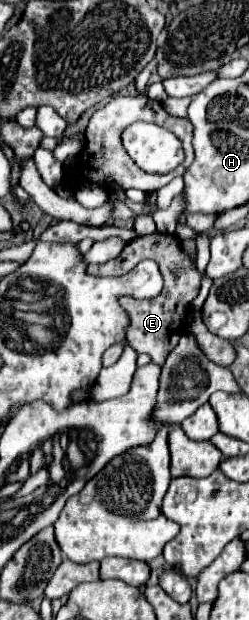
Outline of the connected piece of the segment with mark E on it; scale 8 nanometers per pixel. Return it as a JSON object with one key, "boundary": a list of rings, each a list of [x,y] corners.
{"boundary":[[[160,233],[138,237],[136,241],[130,241],[116,259],[112,259],[112,261],[108,261],[104,265],[88,265],[88,273],[90,275],[120,275],[120,273],[128,273],[142,259],[152,259],[152,261],[158,263],[158,267],[162,271],[162,277],[164,277],[164,289],[162,289],[162,293],[158,297],[154,297],[150,301],[138,301],[138,299],[132,299],[132,297],[122,297],[120,305],[130,315],[128,343],[132,345],[132,349],[136,353],[148,353],[152,357],[152,361],[162,367],[166,357],[170,355],[170,349],[174,349],[174,345],[176,345],[172,335],[180,337],[182,331],[186,331],[190,305],[198,297],[200,279],[202,277],[196,271],[194,263],[182,253],[178,237],[176,235],[160,235]]]}

